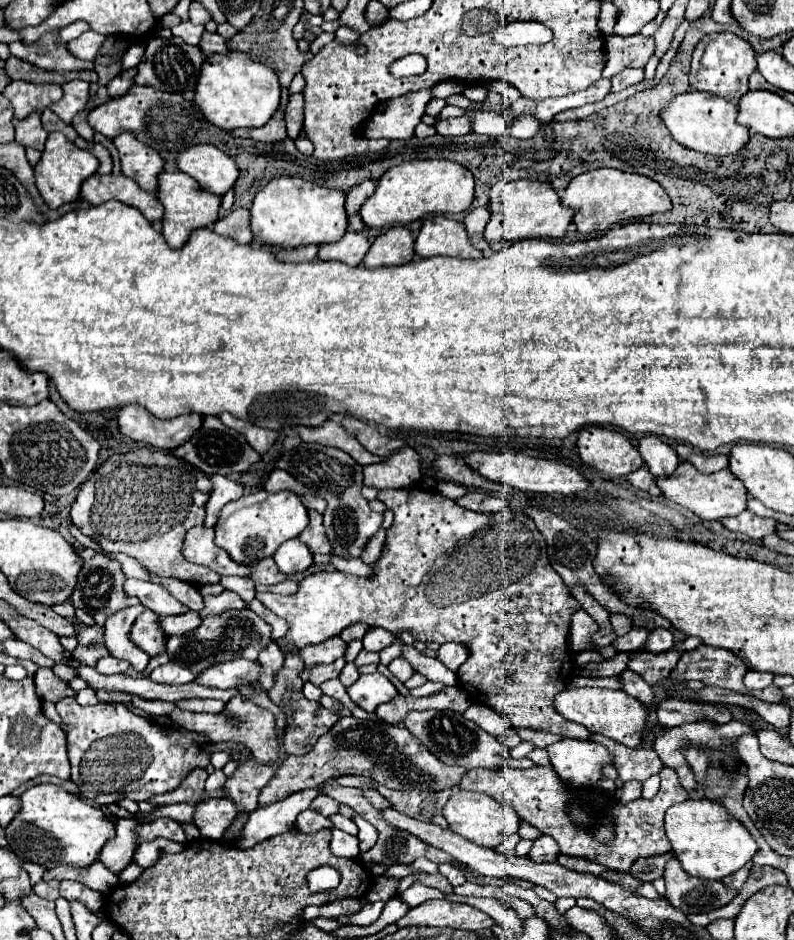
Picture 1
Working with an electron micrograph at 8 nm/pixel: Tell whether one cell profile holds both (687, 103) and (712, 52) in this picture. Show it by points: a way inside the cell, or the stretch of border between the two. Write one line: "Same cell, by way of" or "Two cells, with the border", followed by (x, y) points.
Two cells, with the border (691, 89), (702, 91), (705, 93), (712, 93), (713, 95), (716, 95), (717, 97), (722, 97), (723, 99), (730, 101), (731, 103), (738, 104)

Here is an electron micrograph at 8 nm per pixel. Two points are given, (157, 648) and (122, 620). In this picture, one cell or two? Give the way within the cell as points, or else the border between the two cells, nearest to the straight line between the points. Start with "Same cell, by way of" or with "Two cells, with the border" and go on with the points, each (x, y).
Two cells, with the border (146, 608), (135, 619), (129, 633), (129, 639), (139, 649), (145, 651), (150, 658)

